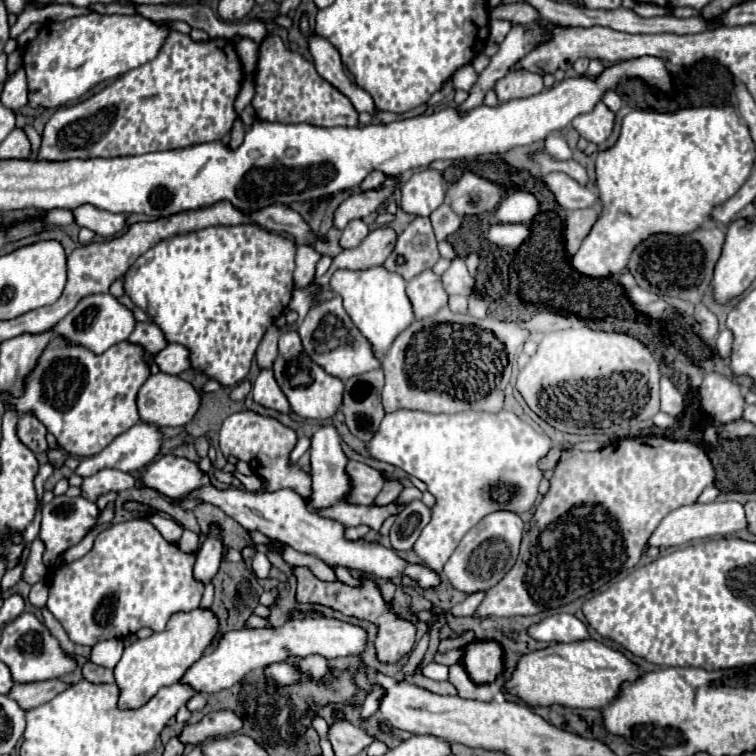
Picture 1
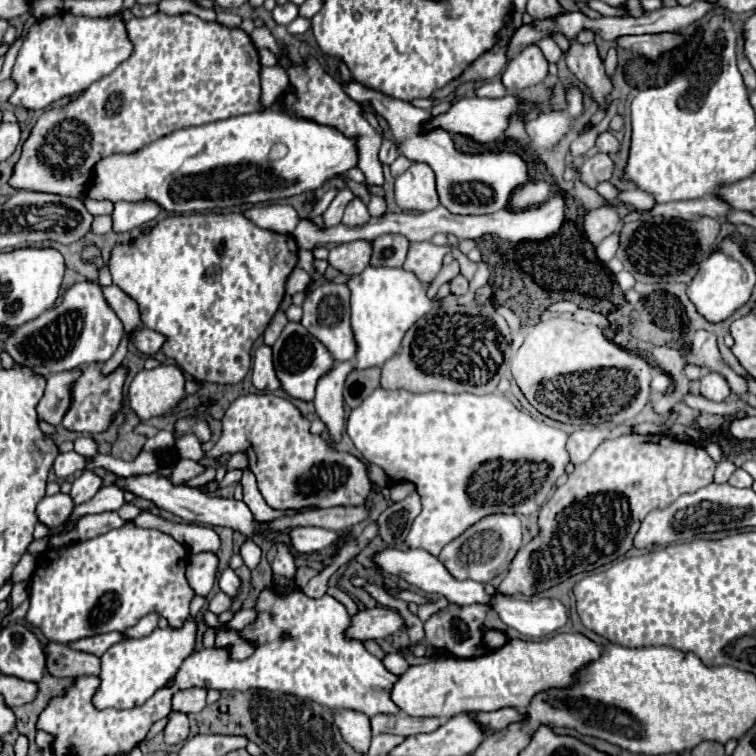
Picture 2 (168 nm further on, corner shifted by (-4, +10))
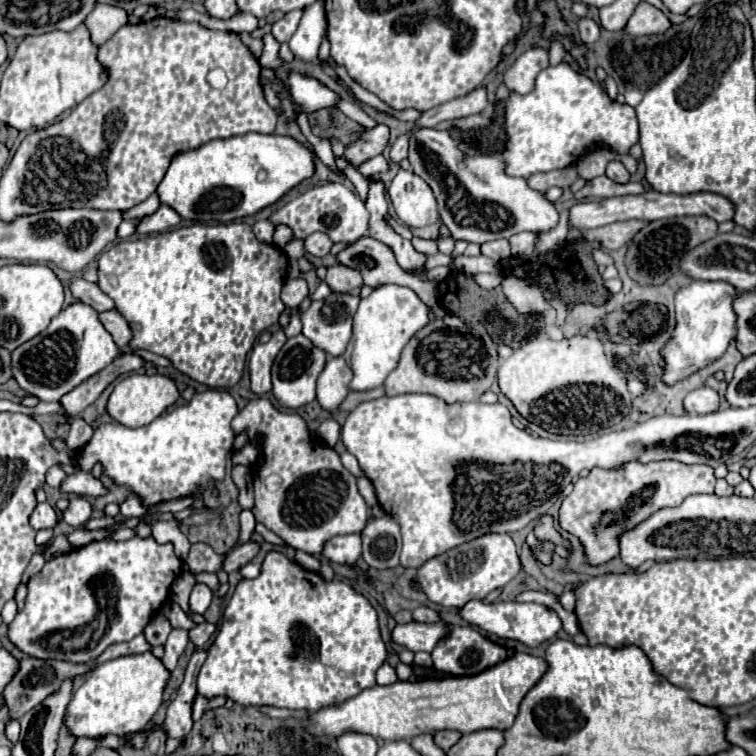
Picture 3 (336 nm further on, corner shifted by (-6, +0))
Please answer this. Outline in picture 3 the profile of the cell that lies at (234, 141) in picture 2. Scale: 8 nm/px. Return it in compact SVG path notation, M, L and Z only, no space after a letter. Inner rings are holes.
M250 132L228 140L210 140L198 150L176 154L158 186L158 194L160 200L172 206L182 218L198 222L232 222L274 204L312 174L312 154L300 142L288 136ZM260 170L266 172L266 180L262 182L256 178Z

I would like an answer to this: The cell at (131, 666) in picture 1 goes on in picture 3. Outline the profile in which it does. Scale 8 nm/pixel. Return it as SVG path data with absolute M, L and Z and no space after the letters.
M152 652L108 660L96 666L88 680L74 692L66 706L64 726L74 738L102 738L108 734L128 736L140 732L160 708L168 678L168 670Z

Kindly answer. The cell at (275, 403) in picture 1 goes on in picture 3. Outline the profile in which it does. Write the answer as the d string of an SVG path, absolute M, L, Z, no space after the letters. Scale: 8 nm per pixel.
M278 328L270 340L266 344L258 342L252 352L250 352L250 360L248 360L248 368L250 368L250 382L252 382L252 392L256 394L266 394L272 390L272 382L270 382L270 366L278 354L278 350L284 346L286 336L284 330Z

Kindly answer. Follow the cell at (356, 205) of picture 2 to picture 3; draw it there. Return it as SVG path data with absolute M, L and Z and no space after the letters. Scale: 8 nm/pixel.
M330 182L324 186L314 186L310 190L306 190L304 194L300 194L298 198L290 200L288 204L284 204L282 208L274 210L268 220L274 226L288 226L292 230L292 240L304 240L306 236L314 234L314 232L324 232L330 236L330 240L334 244L338 242L354 242L362 236L368 234L368 210L364 208L364 202L346 186L338 184L338 182Z

